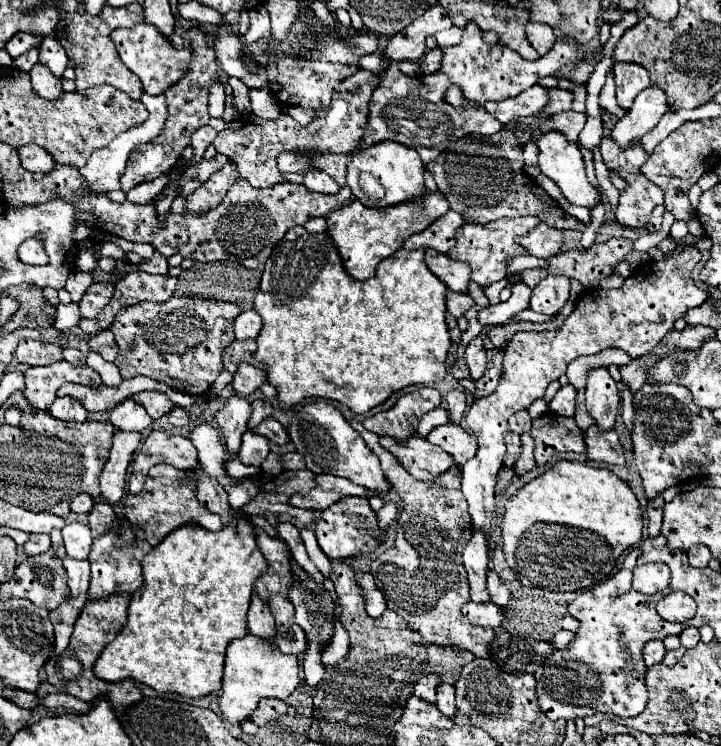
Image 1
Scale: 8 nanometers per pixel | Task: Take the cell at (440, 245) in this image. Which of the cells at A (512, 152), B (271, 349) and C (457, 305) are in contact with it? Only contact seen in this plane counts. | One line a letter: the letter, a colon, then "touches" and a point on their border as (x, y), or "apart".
A: touches (458, 213)
B: touches (411, 249)
C: apart

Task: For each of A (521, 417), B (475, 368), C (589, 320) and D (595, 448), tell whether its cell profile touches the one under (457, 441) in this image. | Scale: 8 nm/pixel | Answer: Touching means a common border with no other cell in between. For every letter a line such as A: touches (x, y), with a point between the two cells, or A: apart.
A: apart
B: apart
C: touches (476, 449)
D: apart

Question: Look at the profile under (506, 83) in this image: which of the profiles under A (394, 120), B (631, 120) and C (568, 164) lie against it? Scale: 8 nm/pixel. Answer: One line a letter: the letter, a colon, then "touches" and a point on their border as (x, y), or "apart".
A: touches (445, 76)
B: apart
C: apart

